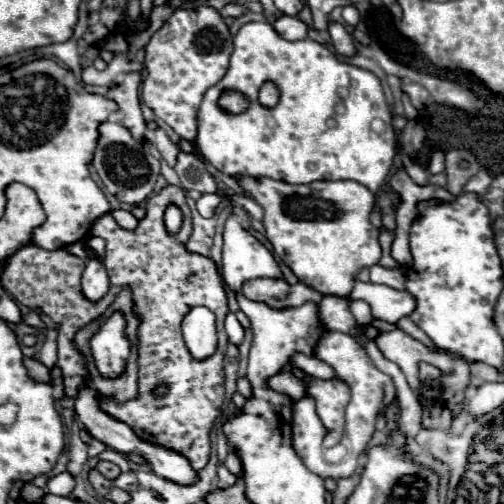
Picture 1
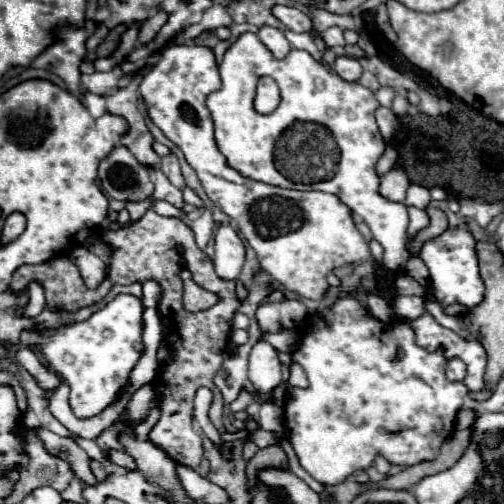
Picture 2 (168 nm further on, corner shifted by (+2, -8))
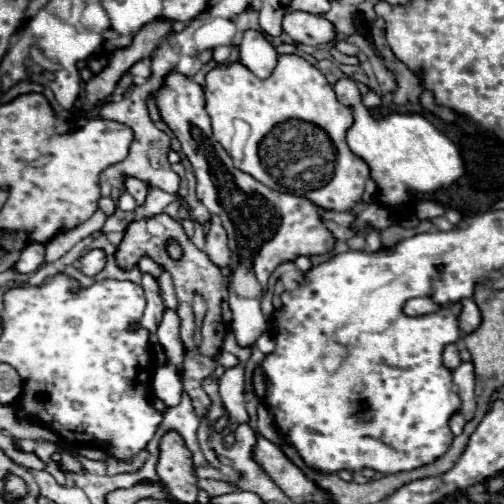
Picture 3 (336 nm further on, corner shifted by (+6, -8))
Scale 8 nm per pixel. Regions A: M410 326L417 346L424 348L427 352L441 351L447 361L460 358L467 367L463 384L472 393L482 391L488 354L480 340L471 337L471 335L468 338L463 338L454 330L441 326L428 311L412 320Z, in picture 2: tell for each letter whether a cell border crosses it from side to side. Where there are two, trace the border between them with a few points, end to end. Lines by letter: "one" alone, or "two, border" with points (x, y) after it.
A: one

